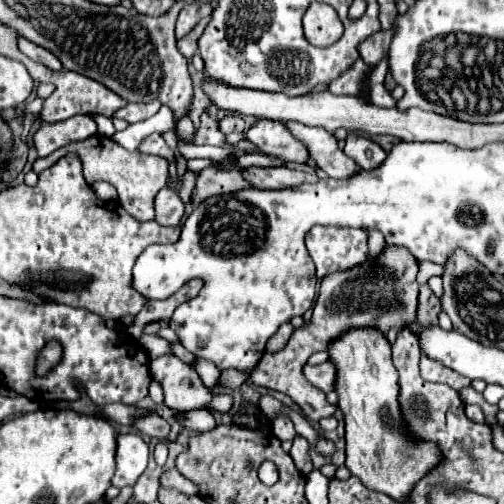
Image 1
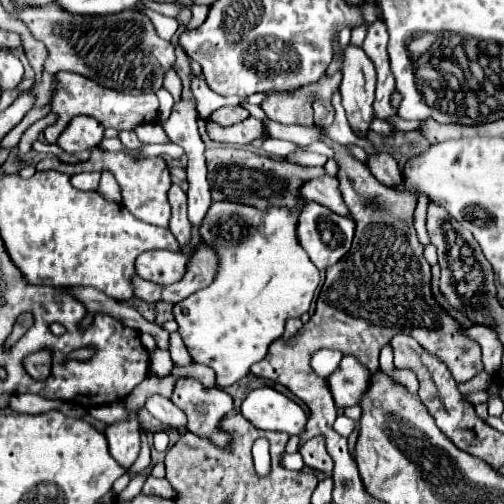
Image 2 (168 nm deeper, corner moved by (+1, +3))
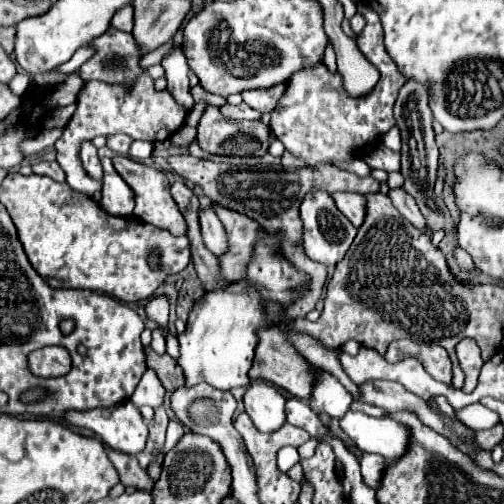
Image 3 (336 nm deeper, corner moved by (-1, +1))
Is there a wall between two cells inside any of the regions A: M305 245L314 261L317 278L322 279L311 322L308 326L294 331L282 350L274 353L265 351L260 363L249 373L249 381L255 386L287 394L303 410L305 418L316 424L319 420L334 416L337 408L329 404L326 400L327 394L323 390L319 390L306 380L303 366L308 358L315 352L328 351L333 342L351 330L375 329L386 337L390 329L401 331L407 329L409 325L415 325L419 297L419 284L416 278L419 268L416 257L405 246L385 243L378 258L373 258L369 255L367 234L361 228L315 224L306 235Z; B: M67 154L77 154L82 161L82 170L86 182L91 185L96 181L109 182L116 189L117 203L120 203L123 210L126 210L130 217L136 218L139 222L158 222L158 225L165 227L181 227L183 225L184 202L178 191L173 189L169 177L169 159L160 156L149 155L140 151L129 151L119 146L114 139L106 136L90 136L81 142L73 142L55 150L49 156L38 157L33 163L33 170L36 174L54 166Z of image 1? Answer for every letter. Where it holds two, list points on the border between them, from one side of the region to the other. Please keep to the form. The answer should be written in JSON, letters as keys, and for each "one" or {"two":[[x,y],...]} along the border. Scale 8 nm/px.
{"A":{"two":[[369,255],[356,265],[346,269],[331,271],[320,278]]},"B":{"two":[[169,185],[165,185],[153,199],[155,220]]}}

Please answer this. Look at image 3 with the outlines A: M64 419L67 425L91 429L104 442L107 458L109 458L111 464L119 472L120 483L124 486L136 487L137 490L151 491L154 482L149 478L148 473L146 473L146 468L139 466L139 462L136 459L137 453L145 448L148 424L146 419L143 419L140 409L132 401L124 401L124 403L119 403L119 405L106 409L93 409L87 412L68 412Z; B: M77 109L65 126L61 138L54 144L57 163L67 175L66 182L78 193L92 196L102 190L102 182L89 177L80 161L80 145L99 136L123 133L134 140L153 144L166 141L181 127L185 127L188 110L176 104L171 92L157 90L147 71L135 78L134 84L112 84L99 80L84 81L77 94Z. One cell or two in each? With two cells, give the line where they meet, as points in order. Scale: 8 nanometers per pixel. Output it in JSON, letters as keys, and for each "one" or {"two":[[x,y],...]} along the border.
{"A":{"two":[[105,445],[117,451],[135,456]]},"B":"one"}

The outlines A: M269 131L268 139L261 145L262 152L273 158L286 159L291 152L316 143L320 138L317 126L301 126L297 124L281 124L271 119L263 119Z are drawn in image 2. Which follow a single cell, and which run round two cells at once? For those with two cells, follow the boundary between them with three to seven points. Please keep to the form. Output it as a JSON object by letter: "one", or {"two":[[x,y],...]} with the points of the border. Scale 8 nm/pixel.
{"A":{"two":[[269,137],[286,139],[302,147]]}}

